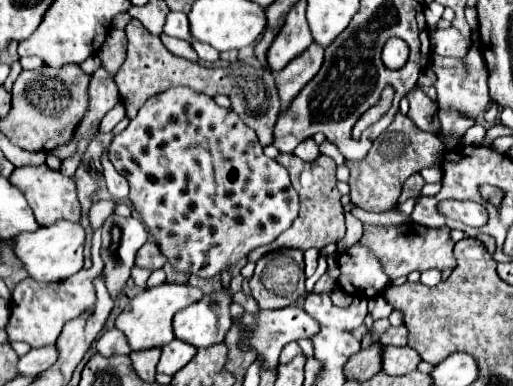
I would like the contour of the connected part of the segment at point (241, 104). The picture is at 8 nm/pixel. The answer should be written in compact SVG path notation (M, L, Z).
M130 20L124 30L126 30L126 36L128 36L128 54L126 54L124 64L116 72L114 82L118 86L118 92L120 92L120 98L122 98L122 104L126 108L128 118L134 118L136 110L150 96L164 92L168 88L174 88L174 86L188 86L188 88L192 88L196 92L204 92L208 96L226 94L230 98L236 114L242 118L242 122L248 128L256 130L260 144L262 146L272 144L274 124L276 124L278 112L280 112L280 100L278 100L278 94L276 94L274 78L268 70L252 68L252 66L246 66L246 64L240 64L240 62L234 62L228 68L204 68L196 62L174 56L162 44L160 36L148 32L136 20Z

